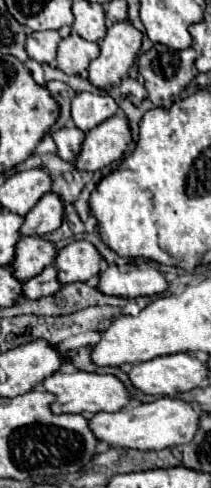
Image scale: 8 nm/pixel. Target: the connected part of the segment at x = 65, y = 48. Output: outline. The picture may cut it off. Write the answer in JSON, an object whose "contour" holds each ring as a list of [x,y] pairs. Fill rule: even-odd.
{"contour":[[[75,32],[61,40],[57,50],[57,68],[65,74],[87,78],[89,62],[99,56],[99,46],[95,42],[87,42]]]}

